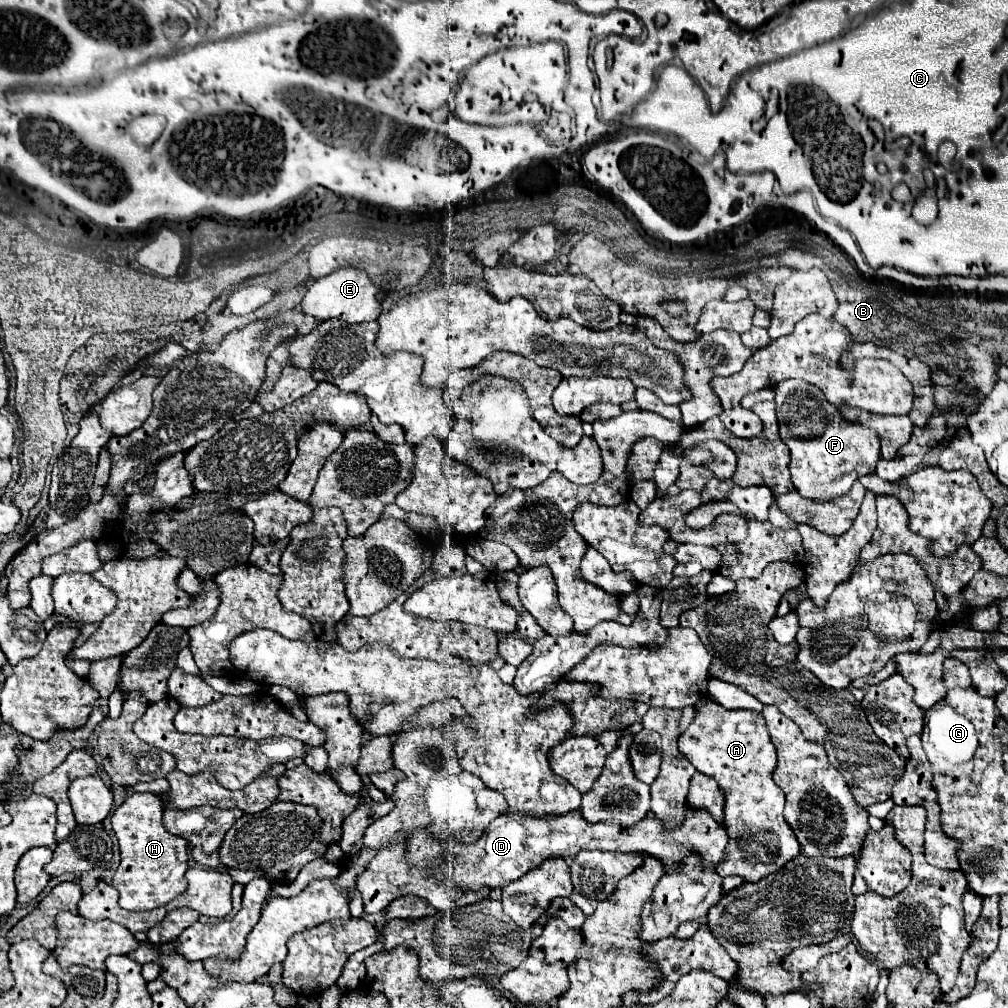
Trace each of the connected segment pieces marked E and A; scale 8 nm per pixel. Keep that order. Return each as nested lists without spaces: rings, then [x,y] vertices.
[[[338,268],[332,274],[316,280],[310,290],[306,292],[302,300],[302,312],[308,316],[314,316],[316,320],[330,320],[330,318],[340,318],[346,320],[348,324],[360,324],[368,320],[376,320],[378,314],[382,312],[380,300],[378,300],[380,290],[374,286],[374,282],[368,278],[368,274],[360,268]]]
[[[710,698],[698,700],[698,704],[694,704],[694,720],[686,728],[686,732],[678,738],[678,750],[698,772],[714,776],[726,794],[724,826],[726,826],[730,840],[724,850],[724,860],[716,868],[716,872],[722,878],[740,876],[744,882],[758,882],[764,876],[778,872],[786,862],[790,862],[792,858],[800,854],[800,844],[794,832],[790,832],[790,826],[784,822],[784,816],[782,816],[784,792],[772,778],[774,768],[778,764],[776,748],[770,742],[770,736],[768,736],[768,730],[760,712],[740,710],[740,708],[726,710],[720,704],[712,702]]]

